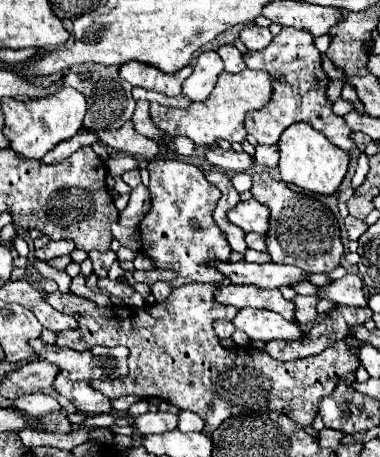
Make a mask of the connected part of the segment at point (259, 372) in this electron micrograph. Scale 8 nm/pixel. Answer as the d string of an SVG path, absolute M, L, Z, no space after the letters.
M184 284L180 288L174 288L170 298L164 304L152 304L152 306L106 306L100 308L92 300L78 298L72 294L62 294L58 298L58 304L52 304L56 310L70 314L76 318L78 328L74 331L62 331L56 338L55 345L62 348L74 348L74 350L90 350L94 346L126 346L130 350L128 354L128 376L116 378L116 380L96 380L90 382L94 390L104 392L110 400L134 394L138 398L162 398L170 404L174 404L180 410L196 412L204 420L202 434L212 434L226 418L246 414L246 412L282 412L294 422L298 422L302 428L310 426L316 412L318 402L322 396L332 394L336 388L336 382L342 372L354 372L360 366L360 360L356 354L346 346L344 340L332 344L318 356L308 356L300 360L280 362L272 356L264 354L256 348L222 348L218 342L218 336L214 334L212 322L216 318L232 320L238 314L238 308L234 306L222 306L214 300L216 284Z

